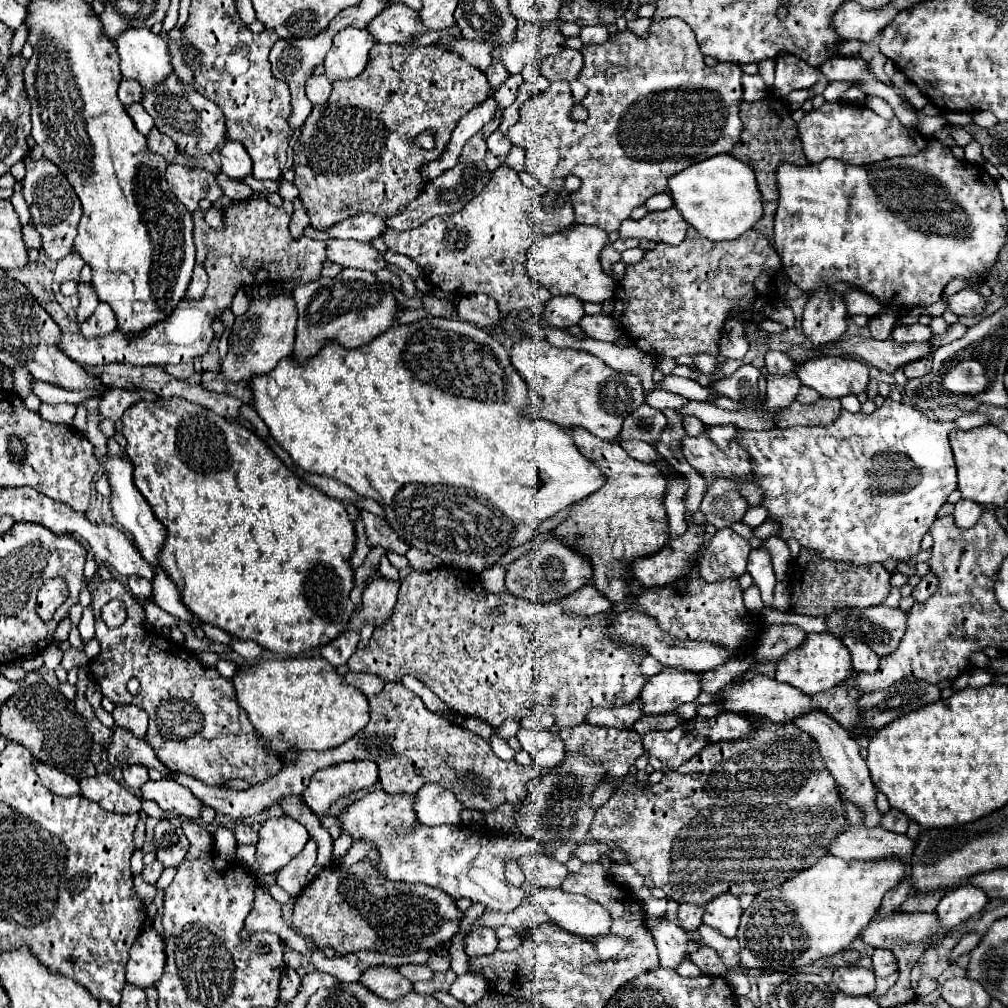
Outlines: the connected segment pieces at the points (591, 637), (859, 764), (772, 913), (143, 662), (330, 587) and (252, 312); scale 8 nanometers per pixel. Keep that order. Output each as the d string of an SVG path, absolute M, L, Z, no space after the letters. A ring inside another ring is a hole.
M437 567L433 571L411 571L401 581L399 599L397 599L397 605L393 609L391 619L383 627L373 631L373 637L369 639L369 645L365 649L361 649L361 651L355 651L347 665L349 665L351 671L373 673L373 675L383 677L389 683L397 683L401 679L401 675L413 675L419 681L423 681L439 699L443 699L449 709L453 709L453 711L457 711L461 715L479 717L485 723L489 723L491 727L499 727L509 717L525 719L525 717L529 717L533 713L545 713L545 711L553 711L555 713L555 723L561 729L563 727L575 727L575 725L585 721L585 713L591 707L623 707L627 703L633 703L639 697L639 691L641 691L641 687L645 683L645 677L639 675L639 653L645 653L645 651L639 649L639 647L629 649L627 645L619 647L619 643L607 643L607 639L603 639L603 621L601 621L605 617L607 617L607 613L601 613L601 615L595 615L595 617L565 615L557 601L539 603L539 601L513 597L507 591L489 593L489 591L485 591L481 587L479 575L475 575L471 571L459 571L457 567Z
M811 709L799 717L793 719L795 727L799 727L801 731L805 731L807 735L813 737L813 741L817 743L819 747L819 753L827 765L827 769L831 771L831 775L835 777L835 781L839 783L839 787L843 789L845 797L853 803L857 803L863 811L865 811L865 819L863 819L863 825L867 827L877 827L879 825L879 819L881 819L881 813L875 809L875 785L869 777L869 769L867 769L867 763L865 759L861 759L859 755L859 747L855 743L853 737L849 737L849 733L835 721L831 719L825 711L821 709Z
M831 855L821 857L813 867L801 871L793 879L785 881L781 887L761 891L749 909L743 911L737 941L741 945L739 967L767 967L781 971L781 967L803 967L811 961L833 955L849 947L849 943L867 927L881 905L887 891L895 889L903 881L907 865L899 857L873 859L873 861L843 861Z
M101 581L99 585L91 585L89 589L97 589L93 593L93 613L95 613L95 639L101 643L101 651L95 659L89 661L89 671L95 683L101 687L101 693L115 705L125 705L133 703L141 709L147 711L149 715L149 731L145 735L145 741L155 749L155 755L159 757L161 763L165 763L171 771L191 775L207 785L223 785L227 779L245 779L247 783L255 785L261 783L283 767L281 757L267 747L265 739L257 735L255 727L251 725L247 711L239 707L235 687L229 679L221 677L217 669L205 667L193 651L185 649L183 645L171 645L169 639L161 637L155 631L147 629L145 621L145 611L137 599L131 597L131 593L119 583L119 581ZM111 599L121 599L125 603L127 619L121 627L109 627L101 619L101 607L109 603ZM135 677L141 687L137 695L131 695L127 691L127 681Z
M181 397L139 401L139 403L131 405L123 413L123 435L127 439L127 455L133 463L133 481L137 485L137 489L141 489L147 503L151 505L155 517L159 517L167 525L167 539L163 555L161 555L163 567L167 567L171 579L180 588L181 599L183 599L185 607L189 607L195 617L199 617L203 623L211 623L211 625L227 631L229 635L233 635L237 639L251 639L251 641L257 641L263 649L269 649L275 653L285 653L285 655L295 655L305 649L329 643L333 637L337 637L341 631L347 629L349 617L355 611L353 603L349 601L349 593L353 589L353 571L349 567L349 557L353 553L355 531L353 531L349 513L341 501L327 497L317 487L299 479L291 469L285 467L285 463L273 453L273 449L269 445L265 445L253 431L245 429L239 423L231 423L225 417L219 417L213 411L209 411L197 403L191 403L187 399L181 399Z
M271 295L263 299L253 299L247 313L235 317L229 335L229 353L221 363L221 373L229 381L247 381L253 373L271 371L283 357L289 357L295 347L295 323L297 309L291 295Z

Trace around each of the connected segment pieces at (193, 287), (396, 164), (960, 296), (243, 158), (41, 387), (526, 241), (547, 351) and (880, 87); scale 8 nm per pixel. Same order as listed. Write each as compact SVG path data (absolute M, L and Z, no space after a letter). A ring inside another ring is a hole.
M195 265L191 283L189 283L183 299L193 299L193 301L203 299L203 293L205 293L205 289L207 289L207 283L209 283L209 277L207 277L205 267L203 267L203 265Z
M377 43L371 49L365 71L353 79L335 81L327 103L313 107L307 123L301 129L301 137L295 143L293 183L299 189L299 199L307 209L311 225L325 229L359 211L379 213L385 219L395 215L395 211L401 211L425 185L419 175L419 167L443 153L453 129L457 127L457 121L487 97L489 87L485 73L441 45L401 47ZM425 131L431 131L435 139L435 147L429 151L417 147L413 141Z
M963 289L951 297L947 297L947 309L951 309L955 315L979 315L985 309L985 299L975 293L973 289Z
M227 141L221 153L221 171L231 179L243 179L251 173L251 157L241 141Z
M33 381L31 383L31 389L33 389L33 395L37 395L43 403L49 403L49 405L59 405L59 403L73 403L73 405L79 405L81 401L89 399L93 393L91 391L67 391L67 389L59 389L55 385L49 385L49 383L43 383L43 381Z
M501 165L499 169L493 171L491 181L485 185L485 189L475 197L471 203L467 203L459 213L453 215L441 215L441 217L431 217L417 229L409 231L397 231L397 229L385 229L383 239L389 251L403 253L417 261L429 283L445 293L453 295L473 295L473 293L485 293L493 297L499 305L501 315L511 315L521 309L535 307L539 299L533 293L531 287L531 277L527 275L527 249L537 237L543 237L545 233L541 231L541 223L545 219L543 213L543 195L533 193L527 189L521 181L517 171L513 171L507 165Z
M523 337L521 341L517 341L511 349L511 363L529 387L529 401L533 403L533 407L525 411L527 415L543 417L561 427L585 427L591 435L599 439L607 439L607 441L617 439L617 433L621 431L623 425L623 415L627 411L633 411L635 407L639 407L639 403L645 401L645 389L641 387L635 375L617 373L617 381L615 381L615 371L595 355L577 349L559 349L549 345L545 339Z
M833 55L823 65L821 71L829 81L860 81L855 84L865 95L877 95L885 99L893 109L899 121L905 127L917 127L917 117L913 111L907 111L903 99L893 91L891 85L879 81L865 59L861 57L841 57Z

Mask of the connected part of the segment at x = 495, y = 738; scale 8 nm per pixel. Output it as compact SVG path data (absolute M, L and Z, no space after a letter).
M497 733L491 735L491 747L499 759L513 759L515 757L515 751L509 747L509 743L503 737L499 737Z

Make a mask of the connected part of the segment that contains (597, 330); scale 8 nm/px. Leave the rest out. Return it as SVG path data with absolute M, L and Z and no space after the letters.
M585 315L579 323L579 327L585 331L587 337L605 341L605 343L615 343L619 335L623 335L623 327L615 317L605 317L605 315Z

